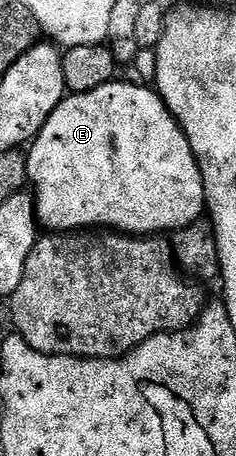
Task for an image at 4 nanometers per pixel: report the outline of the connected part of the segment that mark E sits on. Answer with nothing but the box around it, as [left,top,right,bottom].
[27,81,205,237]

